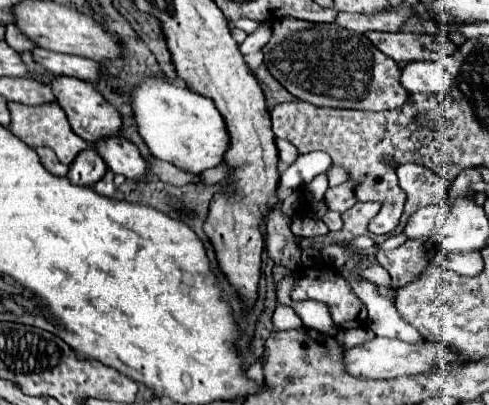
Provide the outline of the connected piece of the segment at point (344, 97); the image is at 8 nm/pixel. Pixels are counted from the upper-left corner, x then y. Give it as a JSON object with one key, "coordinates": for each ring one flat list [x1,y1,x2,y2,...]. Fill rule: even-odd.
{"coordinates":[[281,19,273,25,273,37,263,49,265,67,269,73,297,99,311,101,319,107,345,107,345,109,365,109,365,111,385,111,399,109,409,93,401,87,399,65,385,57,365,35,341,29,337,23,309,23,299,19]]}

